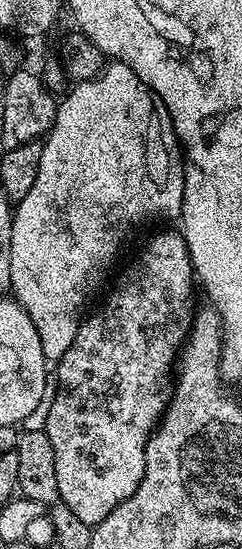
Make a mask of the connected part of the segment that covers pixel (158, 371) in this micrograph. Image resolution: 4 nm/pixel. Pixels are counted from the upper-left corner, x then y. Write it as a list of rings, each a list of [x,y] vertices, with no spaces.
[[[176,229],[165,230],[162,234],[157,234],[141,250],[141,255],[122,272],[117,278],[117,287],[105,298],[105,303],[94,312],[93,315],[86,317],[81,325],[77,327],[77,335],[73,341],[73,346],[56,363],[57,370],[57,395],[53,402],[48,403],[49,411],[45,421],[44,432],[51,440],[51,448],[55,448],[55,472],[59,483],[59,502],[60,505],[71,508],[83,524],[90,528],[98,526],[107,515],[109,515],[123,500],[127,500],[139,488],[143,480],[145,471],[145,446],[149,443],[149,437],[157,429],[162,414],[165,413],[166,406],[171,401],[171,375],[175,370],[175,363],[179,358],[179,351],[190,333],[193,319],[195,317],[195,305],[193,306],[193,286],[195,290],[195,275],[193,273],[193,261],[189,255],[189,249],[185,243],[185,238]]]

